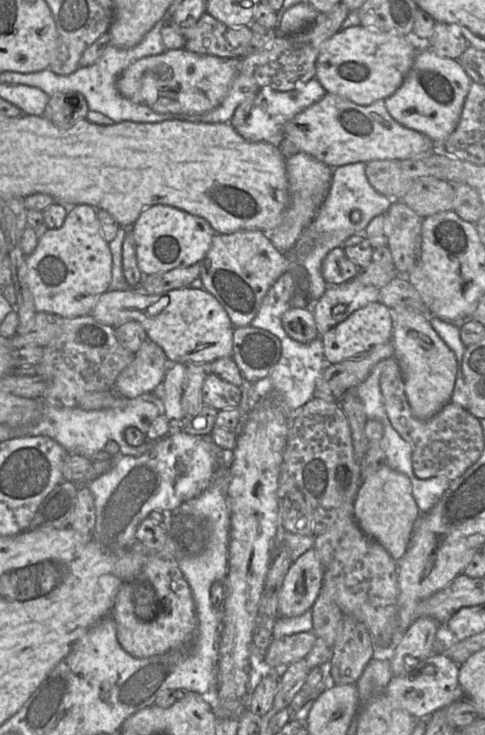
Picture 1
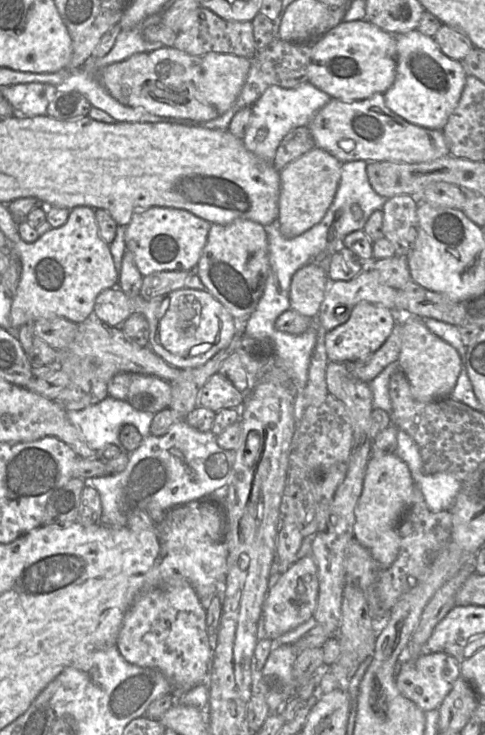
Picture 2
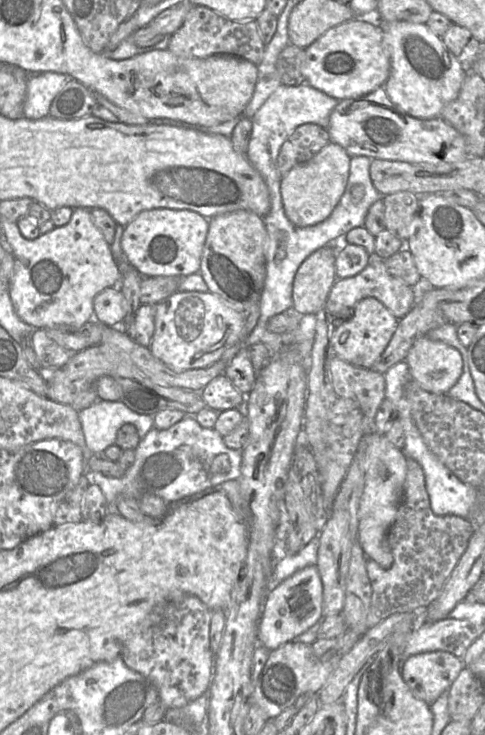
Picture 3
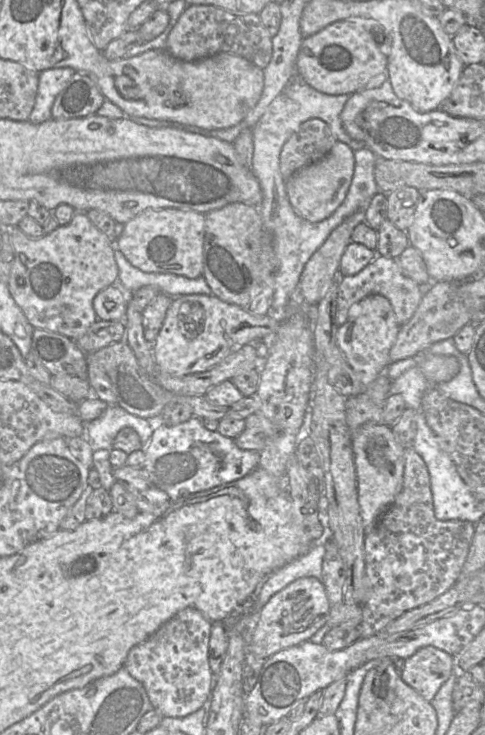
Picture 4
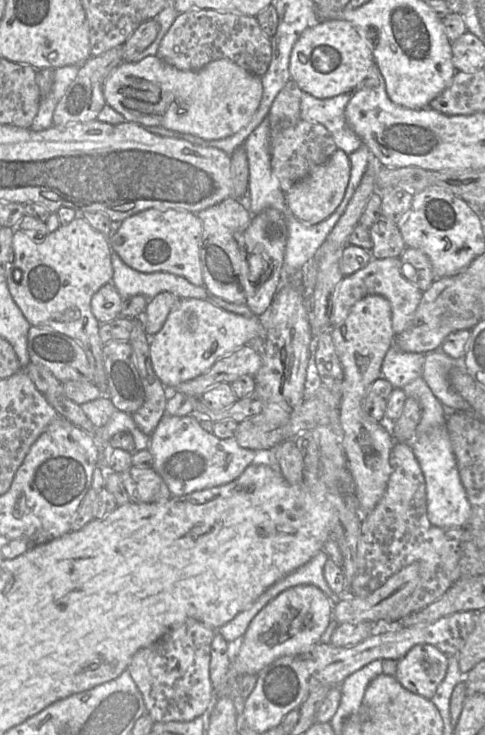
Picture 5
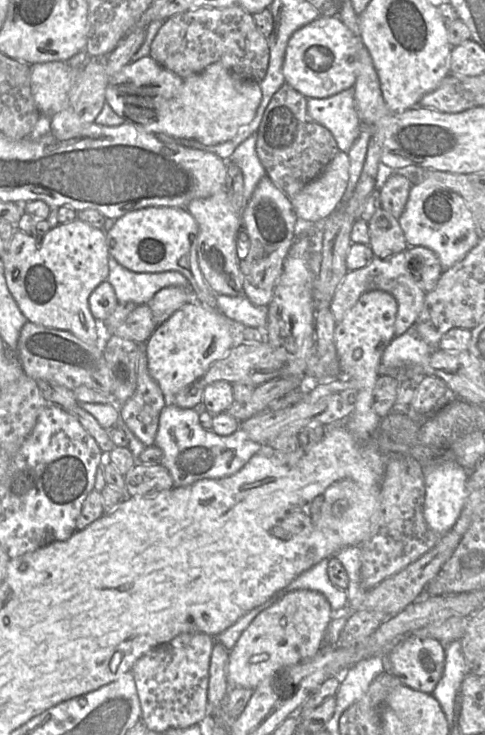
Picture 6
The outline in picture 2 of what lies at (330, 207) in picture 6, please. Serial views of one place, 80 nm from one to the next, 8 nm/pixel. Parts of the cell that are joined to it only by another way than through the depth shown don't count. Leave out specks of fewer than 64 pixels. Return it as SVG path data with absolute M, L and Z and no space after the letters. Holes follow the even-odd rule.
M314 147L280 171L280 199L277 221L285 238L294 238L318 224L336 195L342 162L322 148Z

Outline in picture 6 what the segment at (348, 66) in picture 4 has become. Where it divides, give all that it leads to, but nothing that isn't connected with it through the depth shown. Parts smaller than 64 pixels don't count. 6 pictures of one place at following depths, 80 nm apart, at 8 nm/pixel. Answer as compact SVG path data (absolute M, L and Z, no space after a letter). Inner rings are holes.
M320 16L297 30L288 42L283 72L286 83L306 98L328 98L355 86L360 73L360 38L345 25L339 16Z

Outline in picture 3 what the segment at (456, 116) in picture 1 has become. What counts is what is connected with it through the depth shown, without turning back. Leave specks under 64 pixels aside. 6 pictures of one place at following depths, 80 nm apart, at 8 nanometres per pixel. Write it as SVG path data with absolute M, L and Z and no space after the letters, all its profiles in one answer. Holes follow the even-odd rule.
M381 21L379 27L383 30L391 61L390 75L384 85L389 99L412 117L432 119L440 116L444 107L457 97L466 67L426 23Z

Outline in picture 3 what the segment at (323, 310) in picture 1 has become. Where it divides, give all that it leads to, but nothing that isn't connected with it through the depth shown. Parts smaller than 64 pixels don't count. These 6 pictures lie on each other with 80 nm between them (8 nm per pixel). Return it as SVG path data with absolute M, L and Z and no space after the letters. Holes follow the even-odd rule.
M372 254L371 261L360 273L348 278L338 278L335 281L324 305L330 331L349 320L353 315L355 305L367 297L379 300L398 320L403 318L413 308L415 305L413 287L407 285L403 280L392 276L388 272L384 260L376 256L376 254Z

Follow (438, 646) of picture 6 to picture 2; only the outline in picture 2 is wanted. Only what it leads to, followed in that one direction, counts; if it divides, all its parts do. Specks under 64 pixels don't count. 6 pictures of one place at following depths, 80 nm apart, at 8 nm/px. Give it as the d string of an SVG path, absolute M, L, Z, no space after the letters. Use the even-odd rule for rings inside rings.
M444 652L421 654L398 668L397 688L404 697L414 702L424 712L439 708L455 681L461 676L460 664L457 659Z

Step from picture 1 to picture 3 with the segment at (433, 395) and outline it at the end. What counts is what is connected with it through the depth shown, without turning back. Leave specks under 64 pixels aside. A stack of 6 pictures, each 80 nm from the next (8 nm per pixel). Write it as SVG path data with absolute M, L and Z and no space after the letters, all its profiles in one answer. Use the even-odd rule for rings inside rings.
M429 336L416 339L405 361L409 366L411 380L434 394L447 394L463 371L460 352Z

